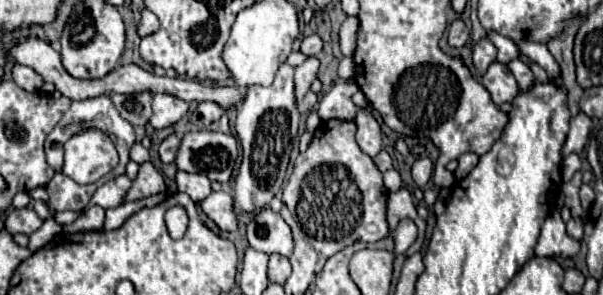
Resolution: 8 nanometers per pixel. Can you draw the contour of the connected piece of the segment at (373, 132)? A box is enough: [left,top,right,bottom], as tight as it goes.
[355,109,381,157]

